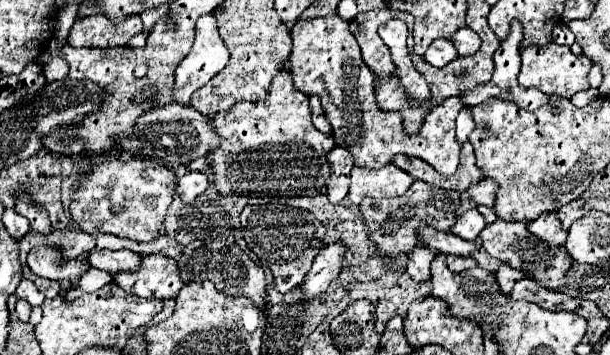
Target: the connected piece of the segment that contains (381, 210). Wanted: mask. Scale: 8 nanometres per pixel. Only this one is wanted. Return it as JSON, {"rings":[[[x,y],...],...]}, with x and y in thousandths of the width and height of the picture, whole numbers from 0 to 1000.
{"rings":[[[680,507],[661,552],[631,558],[631,563],[595,558],[589,586],[592,586],[592,603],[595,603],[598,637],[605,648],[605,676],[615,687],[618,715],[651,727],[654,715],[670,715],[684,693],[693,693],[687,682],[687,665],[684,665],[690,631],[710,637],[720,654],[739,654],[739,642],[749,620],[749,592],[756,580],[752,552],[756,546],[749,535],[713,530],[713,524],[707,524],[693,507]]]}

